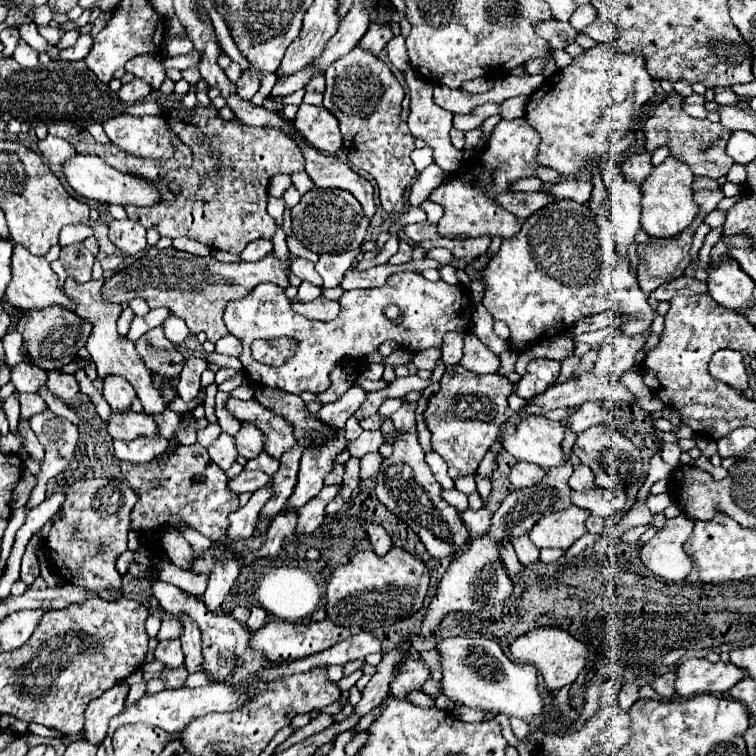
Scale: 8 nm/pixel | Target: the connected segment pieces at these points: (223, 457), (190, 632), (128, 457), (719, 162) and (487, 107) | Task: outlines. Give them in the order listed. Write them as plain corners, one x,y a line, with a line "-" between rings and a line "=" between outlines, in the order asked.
222,432
222,434
214,440
214,444
208,446
208,454
210,454
212,462
216,462
222,470
228,470
228,468
236,462
236,458
238,458
234,438
=
184,616
178,618
182,622
182,650
186,656
186,668
188,672
200,672
202,670
202,650
200,650
200,630
192,618
=
134,438
132,442
114,440
114,454
124,462
150,462
168,448
166,438
=
680,94
668,96
654,110
654,114
644,124
644,134
646,134
648,152
652,152
658,146
668,146
672,156
686,162
694,176
708,176
708,178
718,180
720,176
726,176
734,164
734,160
726,154
726,144
728,144
728,138
732,136
732,132
728,128
724,128
722,124
714,124
710,120
698,120
698,118
688,116
682,110
=
492,102
482,104
474,112
466,114
466,116
462,116
462,114
460,116
454,116
454,128
456,130
462,130
462,132
474,130
474,128
478,128
492,114
498,114
498,104
492,104

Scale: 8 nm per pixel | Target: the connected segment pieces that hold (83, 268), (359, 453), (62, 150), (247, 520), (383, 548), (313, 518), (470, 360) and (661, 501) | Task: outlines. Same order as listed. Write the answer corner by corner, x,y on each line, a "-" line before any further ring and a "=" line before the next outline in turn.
84,244
64,246
62,254
60,254
60,262
66,268
68,276
72,276
78,284
84,284
92,278
94,260
96,258
90,254
90,250
84,248
=
372,430
372,432
362,432
356,440
346,444
346,450
350,452
350,456
362,458
368,452
378,452
378,448
386,442
384,434
380,430
=
48,134
44,140
38,140
38,152
42,154
42,158
44,158
48,164
56,164
56,166
76,154
76,150
74,150
72,144
68,144
68,142
62,140
62,138
50,136
50,134
=
264,486
260,490
256,490
252,494
252,498
248,500
246,506
240,506
236,512
230,514
228,522
228,530
226,530
226,540
236,540
236,538
248,538
254,534
252,526
256,524
256,518
258,518
258,512
262,510
262,506
266,504
266,500
274,494
272,486
=
366,524
366,528
368,528
368,538
370,538
374,554
376,556
384,556
390,550
390,536
388,536
388,532
382,526
378,526
378,524
=
324,486
316,498
306,502
298,510
298,524
296,534
312,534
324,520
324,506
338,494
340,486
=
472,332
464,338
464,356
460,364
476,374
496,372
496,356
=
669,492
658,494
658,496
652,496
652,494
650,494
648,500
646,500
646,506
650,508
652,514
656,514
656,512
664,512
670,504
672,504
672,496
670,496

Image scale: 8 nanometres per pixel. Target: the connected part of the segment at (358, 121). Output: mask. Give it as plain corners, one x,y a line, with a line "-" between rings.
354,48
348,52
348,56
332,62
324,76
324,108
328,108
340,122
350,164
366,172
378,184
380,202
388,214
404,212
402,194
416,178
416,168
410,160
414,136
410,134
406,122
400,120
404,98
400,82
380,58
360,48

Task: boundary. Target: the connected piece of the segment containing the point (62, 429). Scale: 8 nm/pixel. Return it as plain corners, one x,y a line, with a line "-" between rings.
50,410
32,416
30,426
46,450
44,462
40,464
40,472
36,474
36,486
26,502
26,508
36,508
46,498
44,492
48,480
52,476
58,476
72,460
78,442
78,428
70,420
60,418

